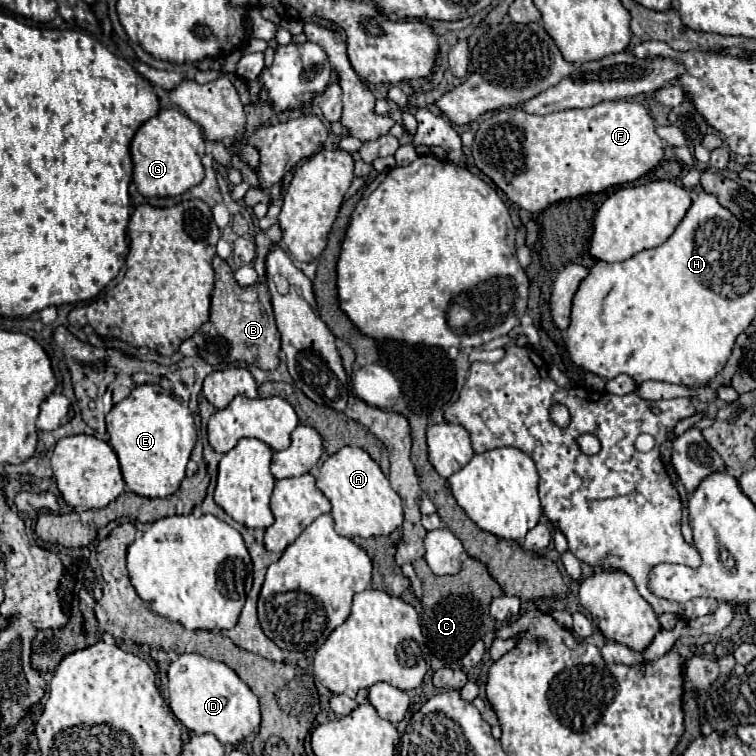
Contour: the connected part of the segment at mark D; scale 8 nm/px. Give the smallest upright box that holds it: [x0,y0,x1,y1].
[169,655,261,745]

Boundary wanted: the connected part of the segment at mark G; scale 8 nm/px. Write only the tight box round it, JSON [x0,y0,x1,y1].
[131,109,205,197]

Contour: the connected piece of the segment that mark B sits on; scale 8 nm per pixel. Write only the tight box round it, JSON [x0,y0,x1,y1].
[191,259,279,371]

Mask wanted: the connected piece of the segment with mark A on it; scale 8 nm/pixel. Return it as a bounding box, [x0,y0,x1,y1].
[317,447,403,537]

